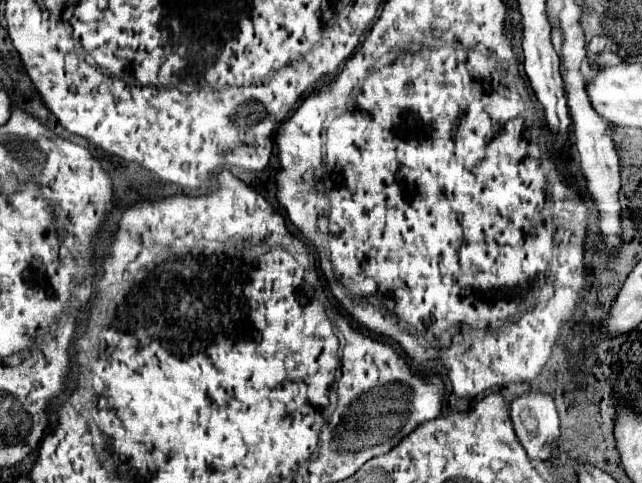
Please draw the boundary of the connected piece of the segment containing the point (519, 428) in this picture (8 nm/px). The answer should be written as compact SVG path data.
M527 391L511 401L511 421L515 433L531 459L547 459L551 445L559 437L559 415L549 393Z

